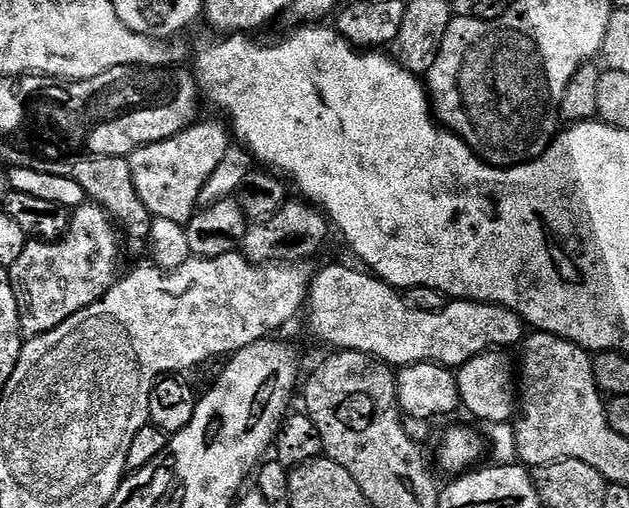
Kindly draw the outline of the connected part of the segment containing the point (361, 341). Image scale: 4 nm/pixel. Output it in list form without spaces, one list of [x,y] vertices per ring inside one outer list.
[[[325,267],[320,272],[314,274],[312,283],[309,284],[309,298],[307,300],[307,315],[309,311],[309,331],[321,343],[326,343],[329,349],[338,351],[358,351],[359,353],[371,355],[376,359],[394,368],[410,367],[413,363],[439,363],[443,367],[450,369],[460,369],[465,363],[471,361],[472,358],[479,357],[485,352],[492,352],[494,349],[507,349],[505,347],[513,347],[522,342],[527,335],[527,325],[516,315],[511,309],[500,307],[498,303],[474,303],[471,299],[459,299],[456,301],[446,302],[445,307],[441,311],[420,311],[409,304],[408,298],[398,288],[390,287],[388,283],[384,283],[382,279],[378,279],[372,273],[366,273],[364,270],[352,271],[349,267]]]

